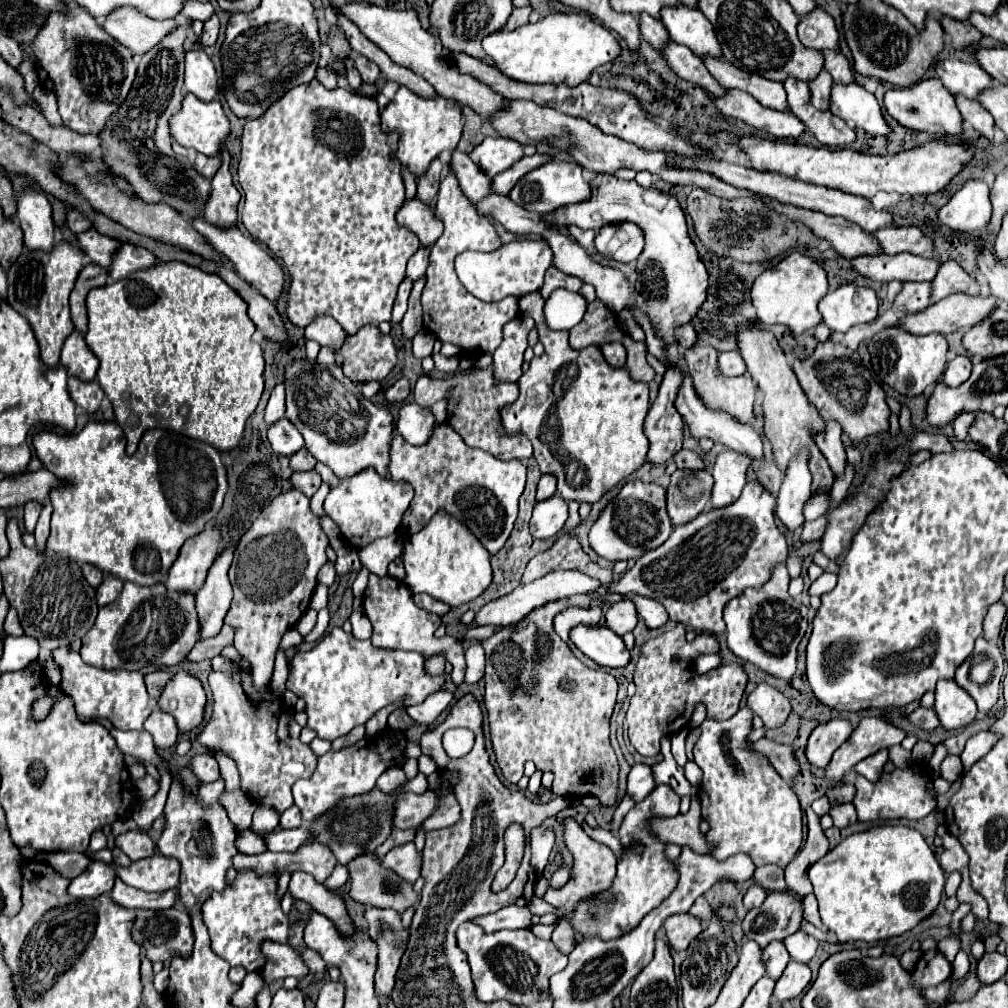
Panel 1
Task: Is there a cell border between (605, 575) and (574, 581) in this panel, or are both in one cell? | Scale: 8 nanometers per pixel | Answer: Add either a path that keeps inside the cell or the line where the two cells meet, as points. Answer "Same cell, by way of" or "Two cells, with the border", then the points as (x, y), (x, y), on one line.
Two cells, with the border (521, 585), (533, 582), (538, 578), (543, 578), (547, 573), (556, 570), (571, 569), (579, 570), (592, 578), (600, 579), (605, 585)

